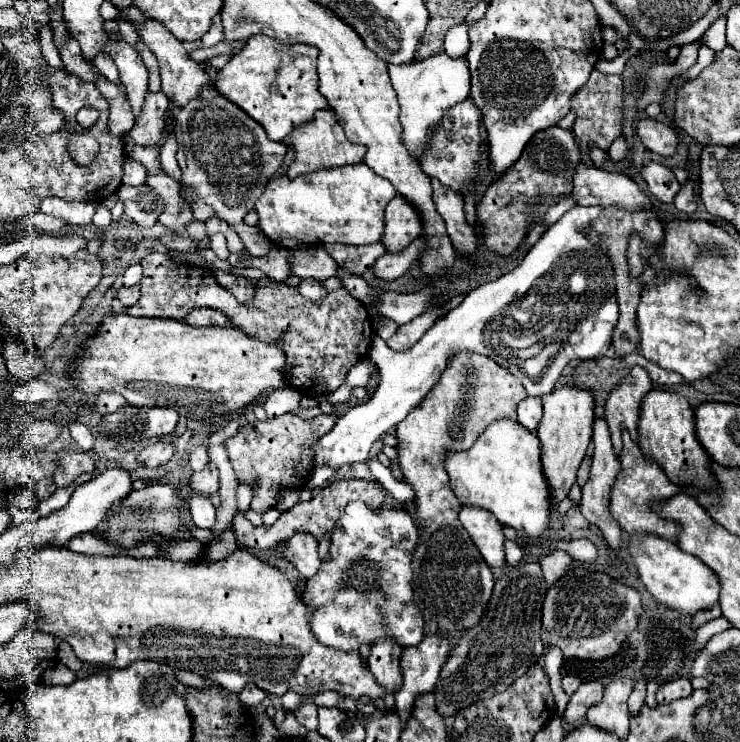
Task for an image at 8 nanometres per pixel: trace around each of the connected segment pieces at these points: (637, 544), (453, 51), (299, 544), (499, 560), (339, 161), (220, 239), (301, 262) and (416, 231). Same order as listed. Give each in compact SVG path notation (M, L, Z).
M630 536L628 546L644 586L660 604L690 616L694 616L700 610L710 610L718 604L720 590L722 590L718 576L702 560L680 550L678 544L670 540L662 540L660 536L646 536L646 540L638 540L638 536Z
M460 24L458 28L450 28L450 32L446 32L446 54L452 58L462 58L468 54L470 50L470 42L468 42L468 28L466 24Z
M294 534L286 544L280 544L284 550L284 556L298 568L302 578L310 578L318 572L320 568L320 558L318 558L318 542L314 536L306 534Z
M462 506L460 510L460 522L468 530L470 538L478 546L480 554L492 568L504 568L506 566L506 554L504 554L504 526L494 518L494 514Z
M332 108L318 110L314 114L314 120L308 122L308 124L304 124L304 128L294 130L286 138L286 142L292 144L294 150L296 150L296 158L288 166L288 172L286 172L290 178L296 178L296 176L306 174L306 172L314 172L318 168L332 168L332 166L356 164L356 162L362 162L364 160L364 154L366 154L366 148L364 146L352 144L346 138L346 134L344 134L344 130L342 130L342 126L340 126L340 122L338 122L338 118L336 118L336 114L334 114Z
M214 234L212 236L212 246L210 246L212 250L214 250L214 254L218 256L218 258L222 258L222 260L228 260L228 256L230 256L230 250L228 250L228 244L226 244L226 238L224 238L224 234Z
M298 246L290 252L292 270L300 278L330 278L338 264L322 246Z
M400 194L388 202L384 220L386 228L382 242L386 244L388 252L402 250L404 244L410 244L422 234L422 216L418 208Z

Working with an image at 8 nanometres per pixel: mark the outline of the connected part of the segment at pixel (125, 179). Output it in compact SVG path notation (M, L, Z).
M126 158L122 168L122 184L142 184L144 178L146 178L144 166L134 162L132 158Z

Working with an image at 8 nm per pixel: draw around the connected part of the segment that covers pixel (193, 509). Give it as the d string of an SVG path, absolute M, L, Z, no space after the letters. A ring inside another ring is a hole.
M200 494L192 496L188 500L188 510L192 514L192 520L196 524L196 528L208 528L212 530L216 524L216 508L212 506L212 502Z

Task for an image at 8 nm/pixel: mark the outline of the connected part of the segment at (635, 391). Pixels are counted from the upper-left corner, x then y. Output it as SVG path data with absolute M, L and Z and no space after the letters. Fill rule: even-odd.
M634 366L630 374L622 380L622 384L612 390L610 398L606 400L606 422L612 434L612 444L616 456L622 452L622 426L628 428L634 442L640 440L638 420L640 420L640 406L644 396L652 390L652 380L642 366Z

